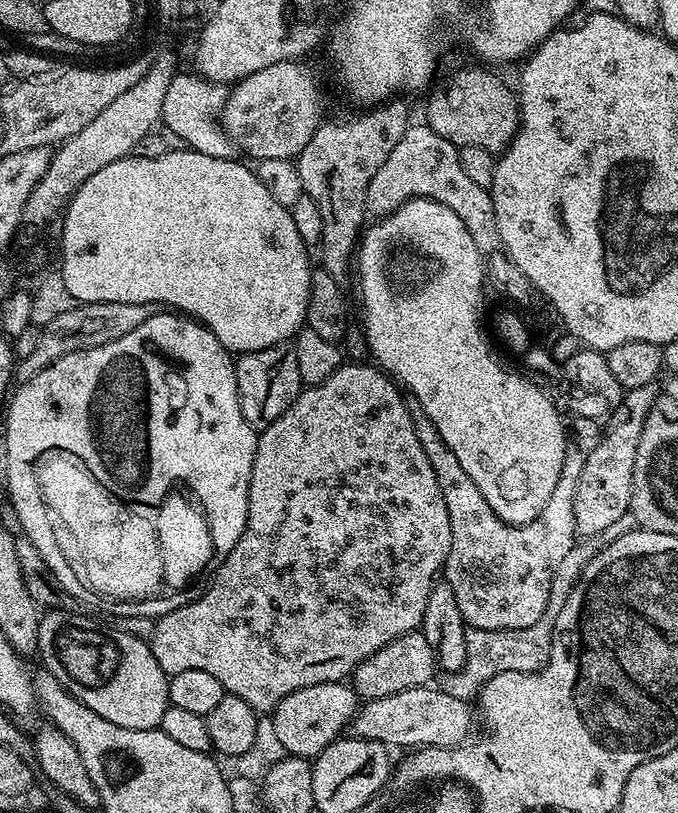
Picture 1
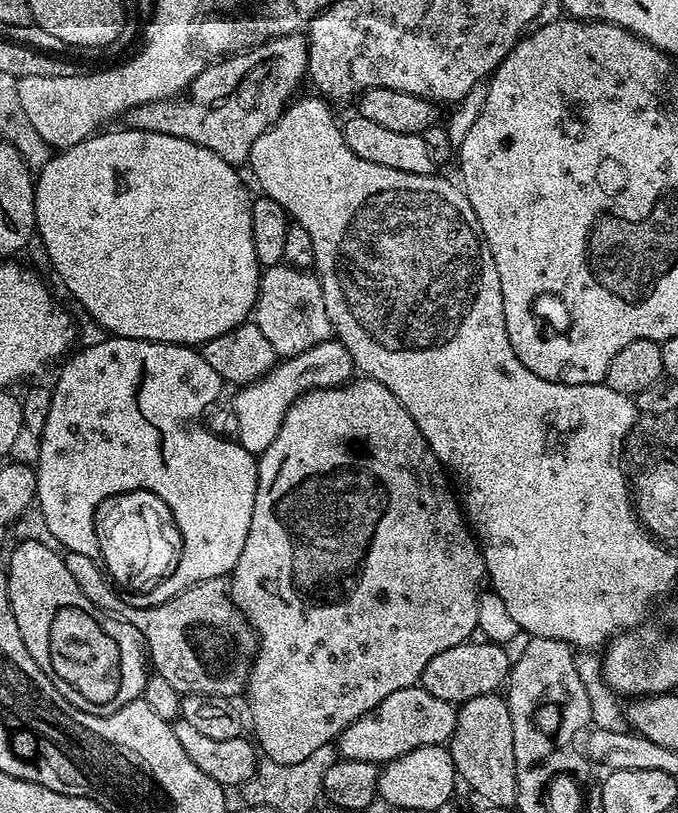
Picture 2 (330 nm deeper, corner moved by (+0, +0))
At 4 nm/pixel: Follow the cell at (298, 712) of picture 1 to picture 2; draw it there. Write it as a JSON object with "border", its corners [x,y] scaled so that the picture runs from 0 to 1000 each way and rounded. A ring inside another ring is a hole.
{"border":[[[622,845],[581,849],[575,859],[563,859],[563,863],[558,863],[549,876],[516,888],[516,893],[501,900],[500,929],[509,935],[532,935],[565,942],[572,936],[622,918],[659,916],[670,903],[674,875],[674,867],[652,863],[652,859],[640,859],[640,854]]]}

